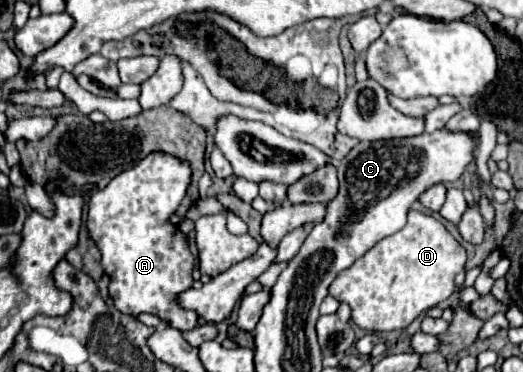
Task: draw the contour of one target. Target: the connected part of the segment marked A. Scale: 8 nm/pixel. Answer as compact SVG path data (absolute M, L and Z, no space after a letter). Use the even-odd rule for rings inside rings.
M152 152L144 160L140 160L134 168L112 178L106 188L92 192L88 202L88 222L86 222L90 238L96 242L102 254L104 272L110 276L108 290L114 300L114 306L122 314L130 314L130 316L138 316L142 312L160 316L168 320L172 328L178 328L182 332L192 330L198 324L198 314L192 310L184 310L178 304L178 294L192 288L194 256L188 250L186 234L182 234L180 228L170 222L170 216L176 212L182 198L186 196L190 178L192 178L192 166L188 160L180 160L164 152Z

